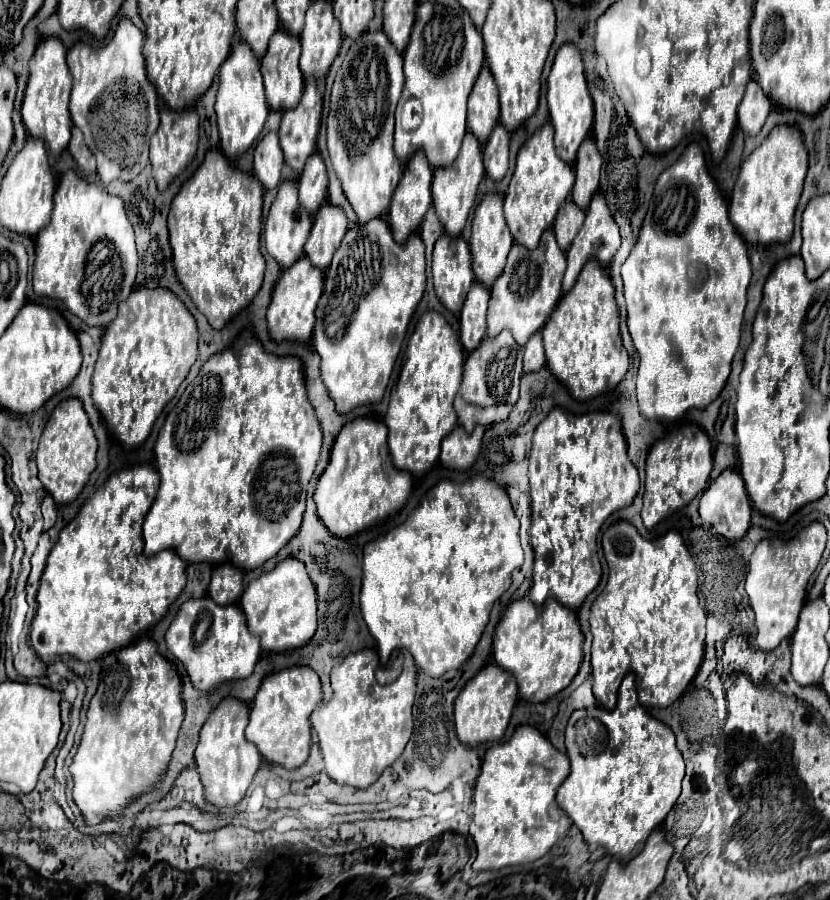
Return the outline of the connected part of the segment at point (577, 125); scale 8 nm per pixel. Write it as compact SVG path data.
M564 43L558 49L552 71L548 75L546 99L548 99L548 109L550 109L550 121L556 129L556 137L554 137L556 153L558 153L558 157L562 157L562 161L572 163L580 143L588 137L588 133L592 129L592 121L594 121L594 105L592 105L592 97L588 93L588 85L586 85L586 77L584 77L582 57L574 43Z

